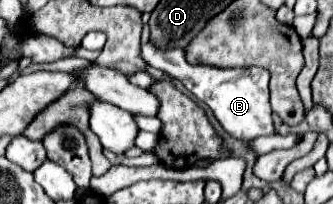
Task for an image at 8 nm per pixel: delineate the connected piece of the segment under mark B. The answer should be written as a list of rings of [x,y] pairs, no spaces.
[[[147,42],[141,46],[143,58],[149,66],[165,70],[173,78],[179,78],[183,86],[197,96],[201,102],[205,102],[213,116],[219,120],[223,130],[231,138],[255,138],[255,136],[273,136],[277,134],[271,118],[271,106],[269,106],[269,74],[263,68],[207,68],[199,64],[189,64],[185,60],[183,48],[171,48],[163,50],[155,46],[153,42]]]

